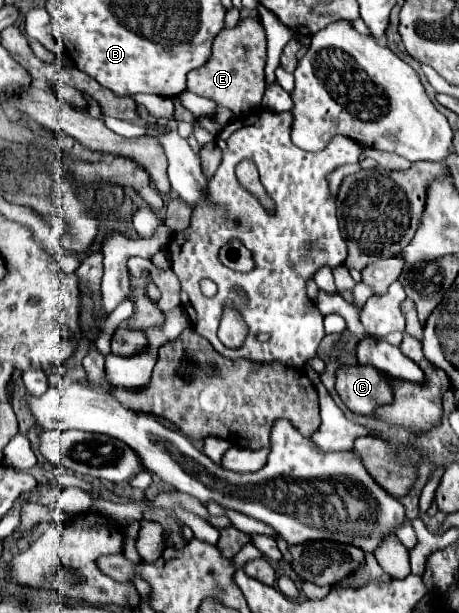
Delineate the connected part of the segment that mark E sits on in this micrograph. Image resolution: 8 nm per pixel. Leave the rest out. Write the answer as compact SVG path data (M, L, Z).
M244 19L234 29L222 29L212 43L210 59L190 71L186 81L186 91L200 97L210 97L218 105L230 109L236 117L242 117L248 111L260 109L262 95L266 89L264 81L264 63L266 63L266 33L260 21Z

